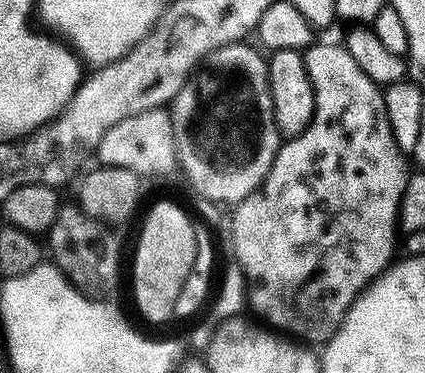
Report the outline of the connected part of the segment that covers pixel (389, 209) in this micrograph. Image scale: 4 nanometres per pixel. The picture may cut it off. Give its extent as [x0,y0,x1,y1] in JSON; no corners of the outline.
[232,43,409,343]

